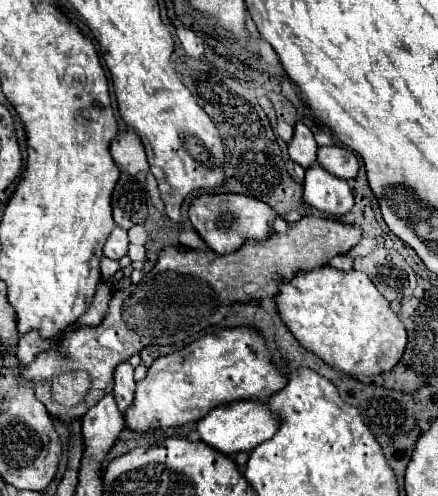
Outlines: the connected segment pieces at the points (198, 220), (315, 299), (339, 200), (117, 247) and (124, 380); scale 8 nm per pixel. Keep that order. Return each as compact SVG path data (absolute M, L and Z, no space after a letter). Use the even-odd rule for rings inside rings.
M223 193L223 195L201 195L195 197L189 205L189 219L201 239L213 249L215 253L233 253L243 245L247 239L267 239L271 235L271 221L275 217L275 211L267 205L261 203L253 197L245 195L233 195L233 193Z
M329 265L297 271L293 279L279 283L275 303L295 339L329 367L349 377L385 373L399 363L405 351L407 335L403 323L363 271L339 271Z
M317 163L305 173L303 197L311 207L331 215L343 215L353 207L353 193L349 183L331 175Z
M115 227L111 237L107 239L105 247L103 247L103 253L105 257L109 259L121 259L123 255L127 255L127 245L129 245L129 239L127 239L127 231L121 229L121 227Z
M121 363L115 369L115 389L113 397L119 407L119 411L125 415L129 405L133 405L133 393L135 393L135 379L133 379L133 367L129 363Z

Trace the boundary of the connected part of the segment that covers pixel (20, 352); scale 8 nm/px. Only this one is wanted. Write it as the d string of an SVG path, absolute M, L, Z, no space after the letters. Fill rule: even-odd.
M29 331L27 335L21 335L19 339L19 349L17 349L17 357L21 363L29 363L33 361L39 353L45 353L49 347L51 347L51 341L45 341L41 337L37 337L39 333L35 331Z

